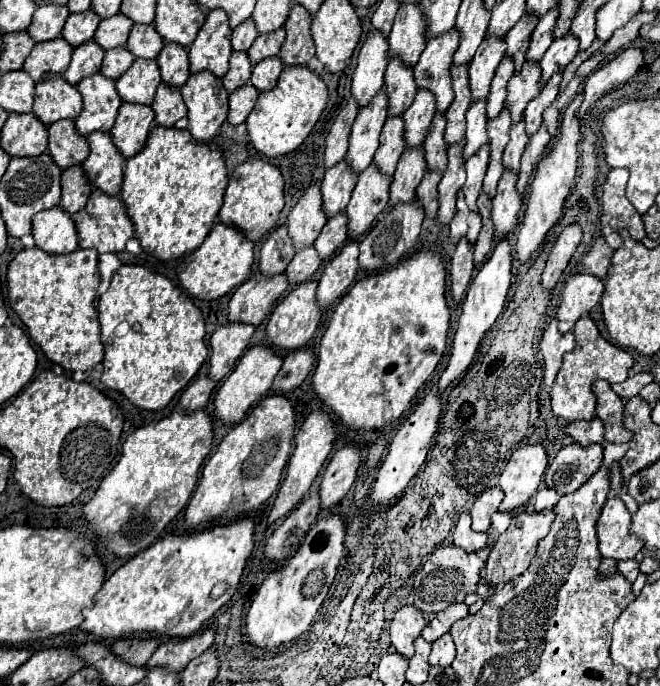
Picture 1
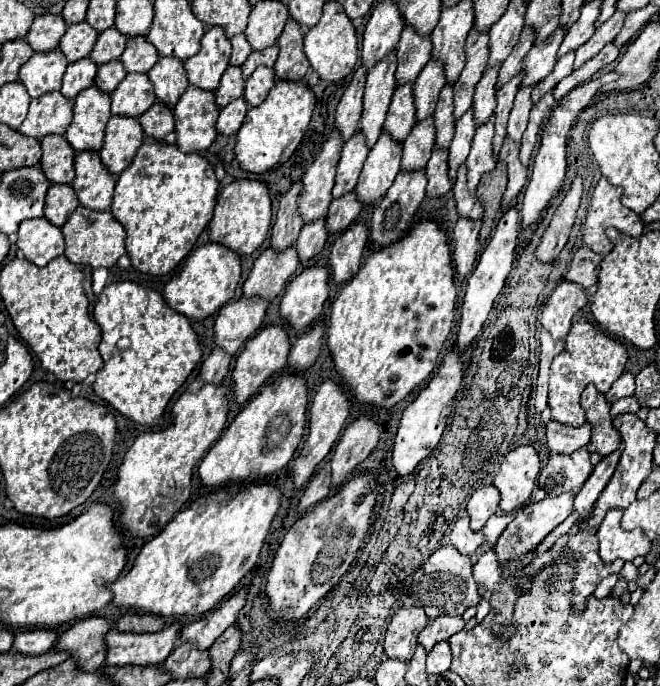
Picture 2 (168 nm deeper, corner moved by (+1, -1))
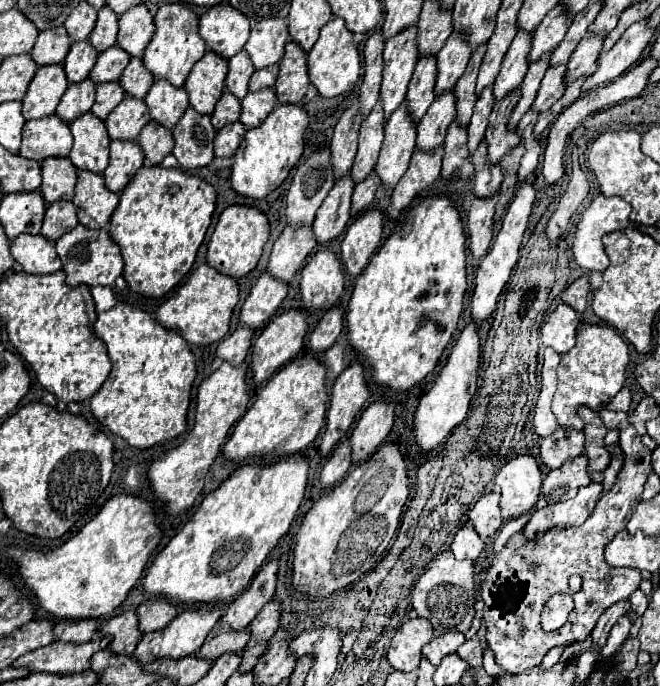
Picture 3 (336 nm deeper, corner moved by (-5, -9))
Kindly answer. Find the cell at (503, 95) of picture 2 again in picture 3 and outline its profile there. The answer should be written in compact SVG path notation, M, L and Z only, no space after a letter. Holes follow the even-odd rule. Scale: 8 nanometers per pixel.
M546 53L546 57L540 57L540 61L536 61L534 65L530 65L528 67L528 73L526 73L526 77L524 77L524 81L522 81L522 85L520 85L520 101L518 101L518 105L514 107L514 111L512 111L512 115L510 115L510 129L514 131L516 129L516 125L518 125L518 121L522 119L522 115L530 109L530 105L532 105L532 101L534 101L534 93L538 91L538 85L540 85L540 81L542 81L542 77L544 77L544 73L548 71L548 59L550 59L550 53Z

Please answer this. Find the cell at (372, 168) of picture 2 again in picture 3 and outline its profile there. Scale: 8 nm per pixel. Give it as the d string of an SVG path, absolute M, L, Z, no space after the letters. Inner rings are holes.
M400 105L384 127L384 143L374 167L374 173L380 177L382 185L392 189L402 179L414 153L414 141L416 127L410 125L410 117L406 117L406 109Z

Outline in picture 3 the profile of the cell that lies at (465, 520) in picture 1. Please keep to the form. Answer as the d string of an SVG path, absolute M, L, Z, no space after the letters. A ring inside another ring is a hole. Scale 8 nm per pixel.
M466 523L456 533L450 549L452 549L452 553L454 553L456 559L472 559L474 561L484 551L484 541L478 537L478 533L474 531L474 527L470 523Z

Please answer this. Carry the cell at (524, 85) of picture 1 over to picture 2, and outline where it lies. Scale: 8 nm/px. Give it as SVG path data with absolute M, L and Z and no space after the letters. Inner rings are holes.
M556 29L552 35L548 35L544 41L536 43L530 53L524 59L524 71L526 79L522 85L532 85L544 79L556 65L556 53L560 47L560 41L564 39L564 29Z

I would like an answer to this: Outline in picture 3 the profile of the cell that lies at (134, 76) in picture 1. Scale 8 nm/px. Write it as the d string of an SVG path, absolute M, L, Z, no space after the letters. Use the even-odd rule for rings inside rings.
M124 97L122 103L108 115L106 127L110 139L136 139L140 129L150 121L148 107L142 99Z

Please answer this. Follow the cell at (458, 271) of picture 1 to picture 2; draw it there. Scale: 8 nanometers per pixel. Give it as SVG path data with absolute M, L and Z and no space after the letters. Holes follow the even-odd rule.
M460 217L454 227L454 263L460 277L466 277L478 255L478 231L482 221Z

